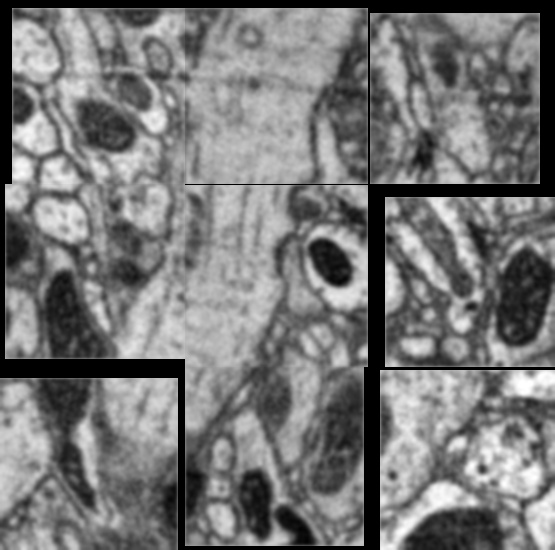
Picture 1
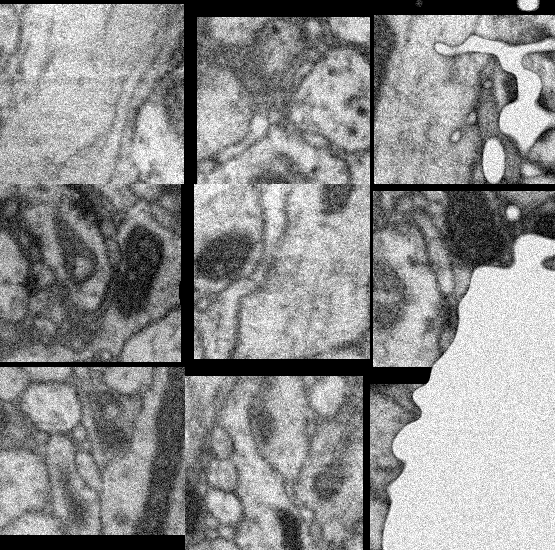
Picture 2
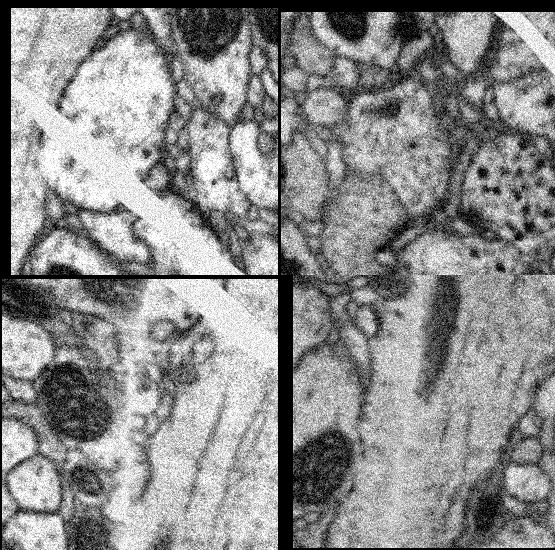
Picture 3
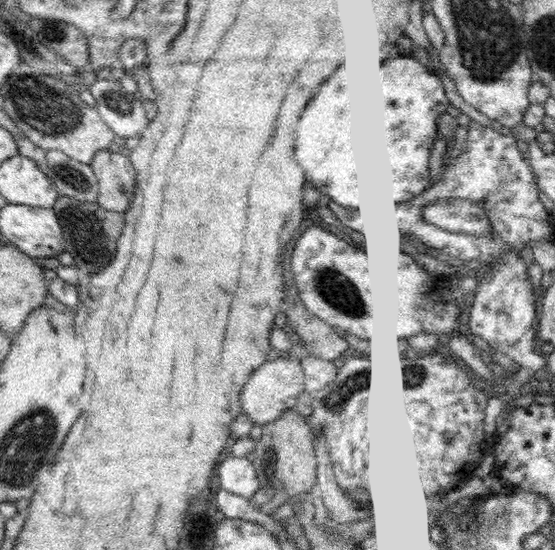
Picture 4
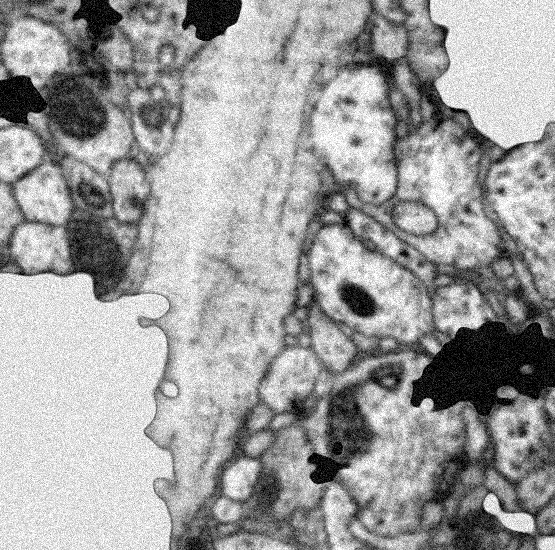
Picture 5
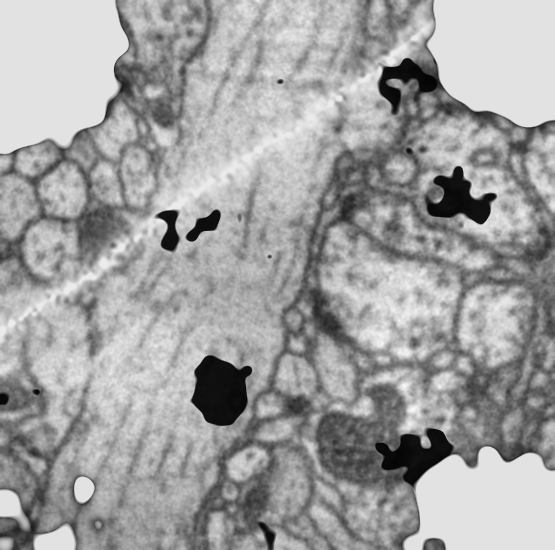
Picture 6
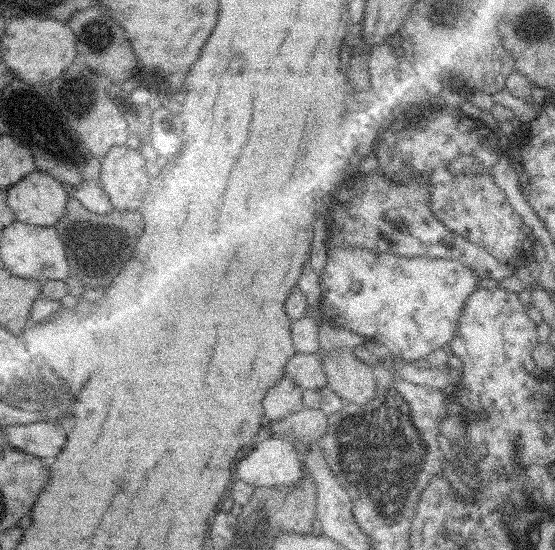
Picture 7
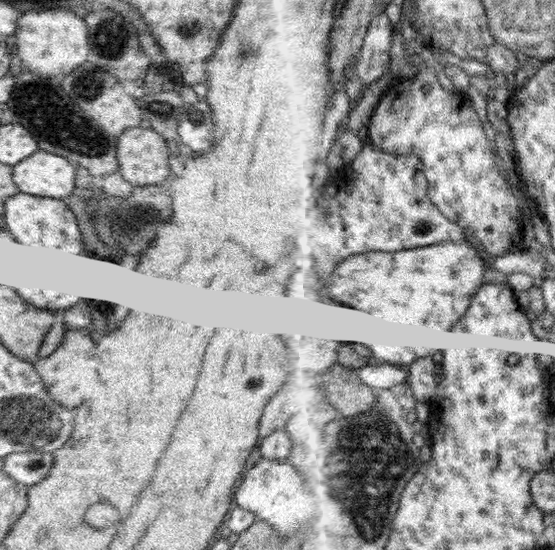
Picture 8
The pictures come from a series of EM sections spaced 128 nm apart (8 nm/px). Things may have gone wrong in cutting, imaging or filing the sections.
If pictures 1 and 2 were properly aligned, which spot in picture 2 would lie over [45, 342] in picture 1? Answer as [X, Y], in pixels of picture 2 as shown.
[50, 506]

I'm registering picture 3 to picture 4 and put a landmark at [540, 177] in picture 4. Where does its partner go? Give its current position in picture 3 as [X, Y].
[245, 174]

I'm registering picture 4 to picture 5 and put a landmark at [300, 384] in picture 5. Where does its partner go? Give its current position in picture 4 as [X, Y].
[288, 389]

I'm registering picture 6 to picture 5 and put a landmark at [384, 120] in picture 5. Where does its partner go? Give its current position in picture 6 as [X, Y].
[404, 117]

